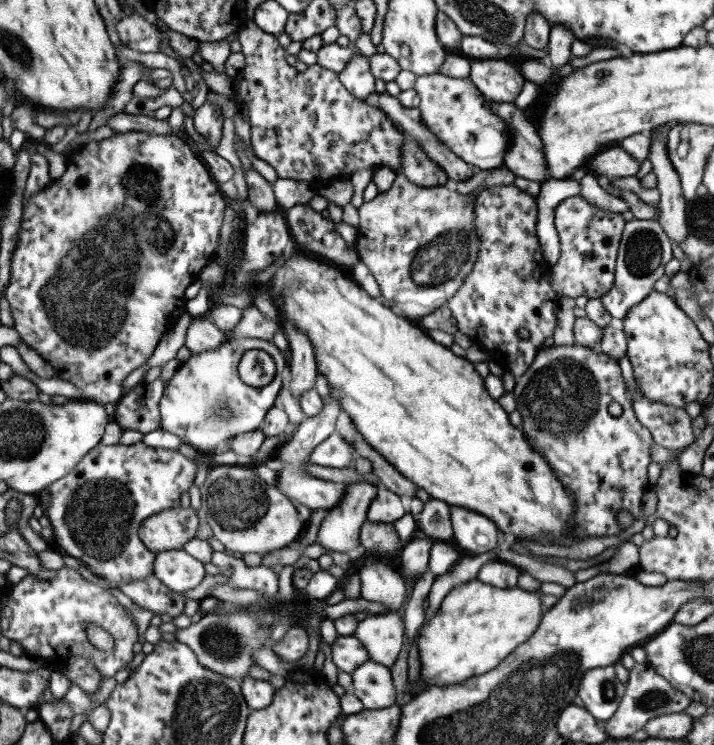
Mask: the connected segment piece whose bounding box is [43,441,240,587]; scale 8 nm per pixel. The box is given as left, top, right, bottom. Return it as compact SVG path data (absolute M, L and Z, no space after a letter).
M141 441L130 446L119 443L112 446L97 444L65 476L44 488L47 492L47 506L43 508L44 516L49 520L52 529L53 545L61 554L76 558L94 575L114 587L119 585L119 581L129 582L153 575L155 553L147 550L139 540L137 536L139 525L149 516L178 506L181 492L189 492L198 464L203 464L209 469L213 466L237 464L239 459L239 456L231 450L223 454L197 453L194 458L187 458L178 451L150 448Z

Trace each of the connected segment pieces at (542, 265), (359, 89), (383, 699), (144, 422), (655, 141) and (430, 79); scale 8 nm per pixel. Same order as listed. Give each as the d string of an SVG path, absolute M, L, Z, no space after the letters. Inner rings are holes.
M495 185L485 187L475 198L473 202L473 228L475 228L475 234L479 238L479 252L477 252L477 258L469 274L463 277L463 283L459 285L459 289L455 291L455 294L449 298L445 303L447 308L450 310L451 315L455 319L456 327L459 332L462 332L467 336L473 345L477 347L485 348L485 353L487 353L487 358L497 362L503 368L503 370L509 371L514 377L514 381L519 379L523 372L529 367L533 357L535 356L537 348L542 344L545 338L549 338L553 334L556 325L556 310L558 307L557 296L553 290L551 290L550 276L552 271L552 266L543 258L543 252L539 248L539 240L537 240L537 234L535 232L535 221L537 218L537 210L535 208L535 200L531 194L527 194L522 190L519 190L515 185ZM518 328L525 328L529 333L529 337L526 339L519 338Z
M349 42L347 46L355 49L355 54L347 62L347 66L337 73L339 82L355 100L368 101L374 94L374 78L369 72L369 58L360 54L353 42Z
M365 661L350 676L353 695L363 704L363 709L385 708L395 703L396 693L388 667Z
M158 378L149 385L125 392L115 403L112 421L126 430L137 431L142 435L159 429L161 424L157 404L164 386Z
M657 133L651 137L651 145L648 145L649 162L653 175L656 177L656 189L660 199L657 202L658 218L663 232L669 240L676 242L678 246L687 234L685 224L685 199L682 195L679 176L675 173L665 147L665 136Z
M441 73L418 76L413 89L419 97L418 109L427 130L445 144L447 150L476 170L503 166L503 153L510 137L504 133L505 122L495 116L484 96L468 78L451 78Z

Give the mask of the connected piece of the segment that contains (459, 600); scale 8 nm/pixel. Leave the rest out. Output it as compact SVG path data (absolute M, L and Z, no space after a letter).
M476 578L451 588L443 597L437 611L427 623L417 630L416 645L419 653L419 676L424 684L451 685L465 679L491 671L503 661L516 646L522 644L535 632L543 611L540 592L521 587L497 588L479 582Z

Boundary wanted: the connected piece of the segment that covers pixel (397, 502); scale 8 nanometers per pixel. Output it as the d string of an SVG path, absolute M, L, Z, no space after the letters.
M379 487L367 508L366 520L377 524L389 524L405 514L405 500L394 492Z

